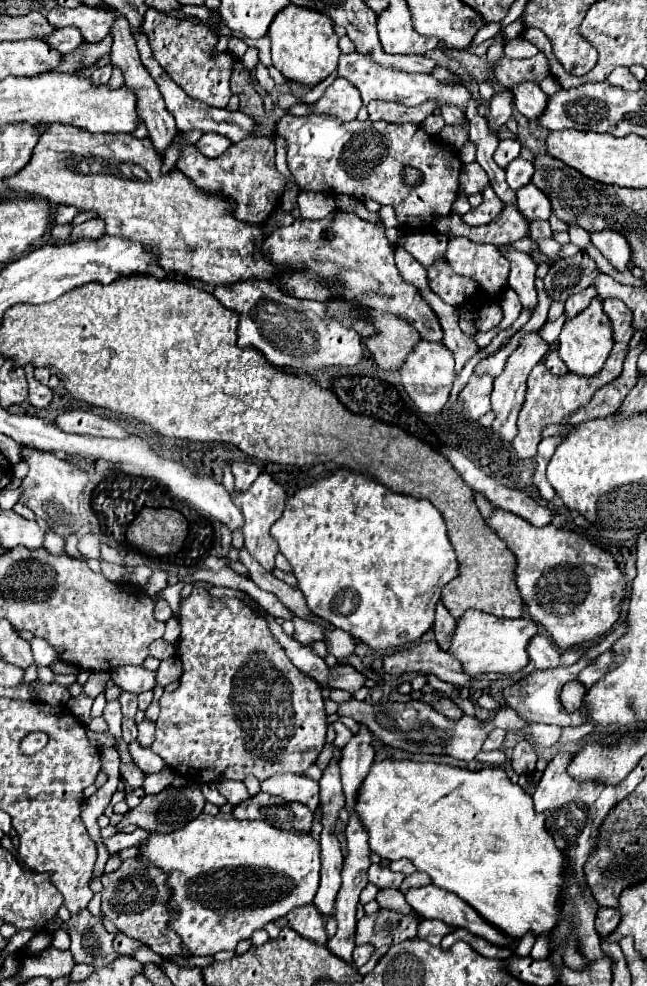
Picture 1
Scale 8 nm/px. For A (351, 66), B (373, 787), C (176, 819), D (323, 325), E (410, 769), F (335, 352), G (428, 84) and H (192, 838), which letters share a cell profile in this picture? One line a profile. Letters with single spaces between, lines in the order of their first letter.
A G
B E
C
D F
H

